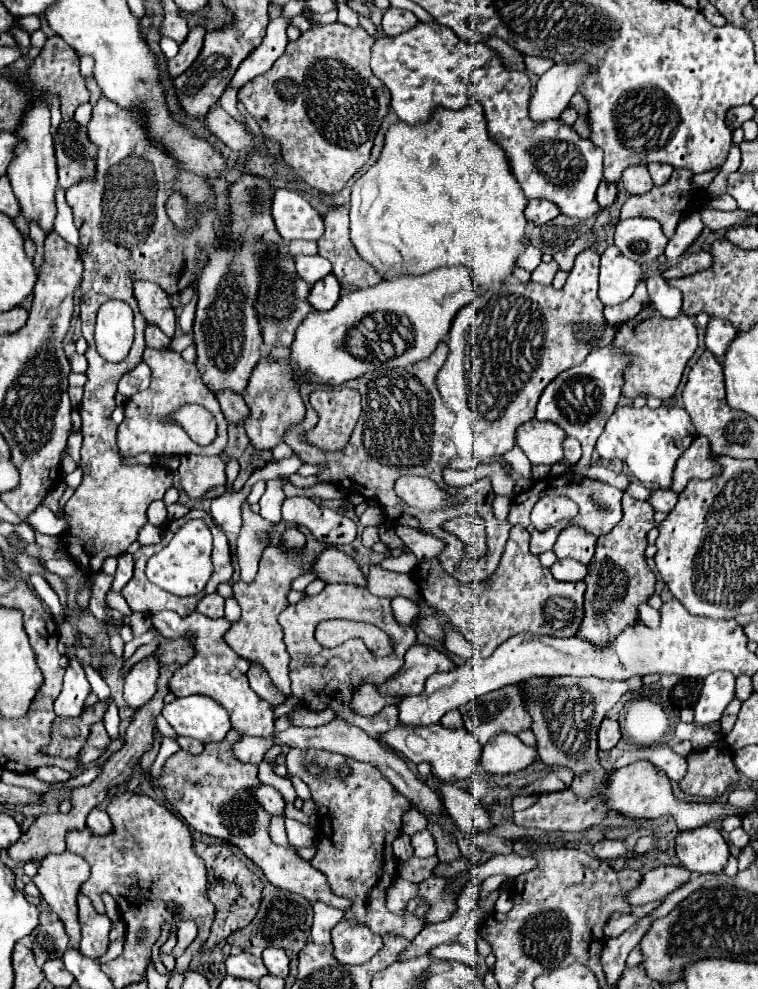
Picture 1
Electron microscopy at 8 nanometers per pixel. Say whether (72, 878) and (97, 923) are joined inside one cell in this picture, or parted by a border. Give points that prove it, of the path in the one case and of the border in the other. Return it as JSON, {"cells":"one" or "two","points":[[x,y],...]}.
{"cells":"two","points":[[79,949],[82,940],[82,934],[78,915],[77,896],[80,892]]}

